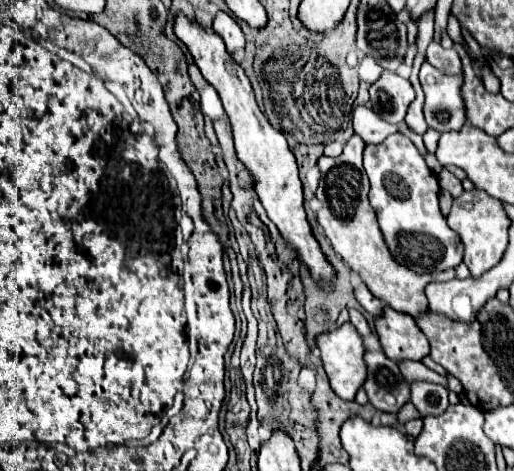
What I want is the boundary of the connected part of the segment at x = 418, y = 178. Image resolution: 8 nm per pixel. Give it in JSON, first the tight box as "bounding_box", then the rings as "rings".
{"bounding_box":[363,133,463,273],"rings":[[[393,133],[385,141],[385,145],[365,145],[363,165],[371,181],[369,201],[377,213],[389,251],[397,263],[417,273],[457,267],[463,259],[461,237],[447,225],[447,219],[439,211],[439,181],[435,173],[425,165],[417,147],[401,133]]]}

